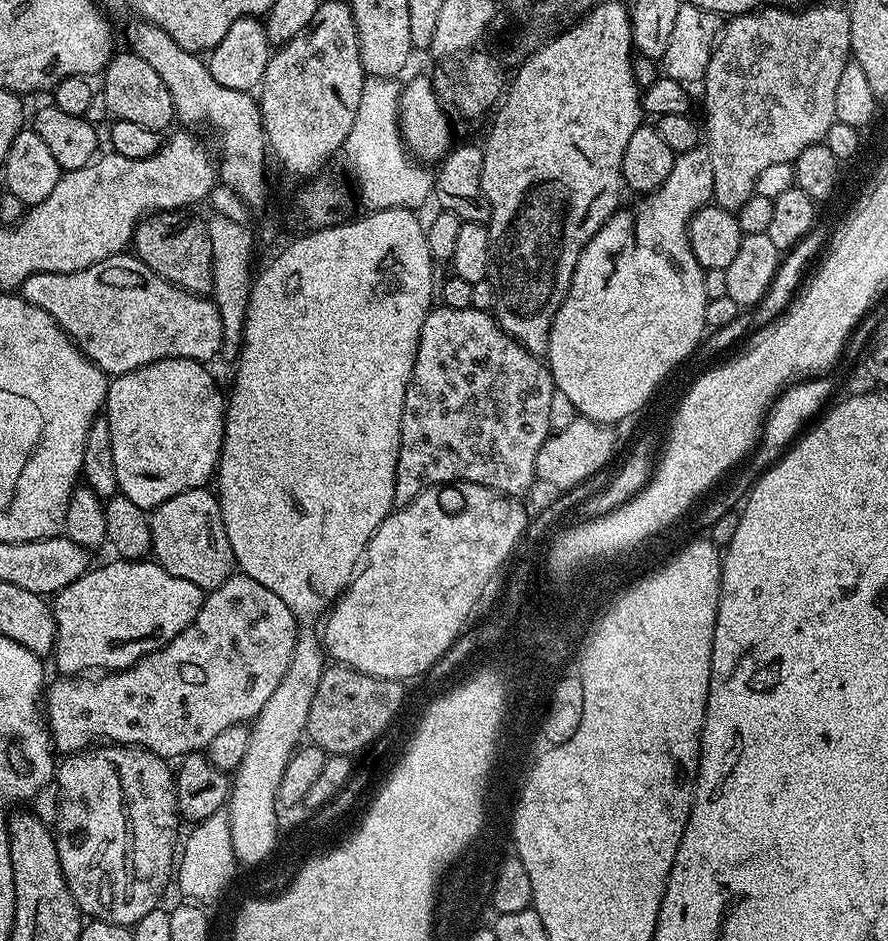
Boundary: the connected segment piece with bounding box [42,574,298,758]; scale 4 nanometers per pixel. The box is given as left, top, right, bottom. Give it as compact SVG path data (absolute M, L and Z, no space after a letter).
M233 574L226 583L211 589L205 595L204 605L196 621L190 626L186 626L186 630L182 630L182 634L175 636L170 643L164 645L157 652L149 652L119 670L97 675L100 676L97 680L91 680L91 675L88 674L64 674L56 678L60 680L54 681L53 684L51 681L42 697L42 712L46 717L46 727L50 733L51 743L54 745L55 751L60 754L71 754L89 747L95 741L92 740L95 736L105 736L108 739L105 741L115 742L120 746L149 748L154 755L165 758L173 758L172 756L183 758L192 752L207 749L208 744L214 742L217 734L222 734L222 730L226 730L226 726L248 724L256 719L262 706L266 706L266 702L270 702L270 694L274 694L274 690L278 690L278 682L282 682L282 678L290 666L290 658L294 654L297 635L298 625L294 614L290 610L290 606L286 606L286 602L282 602L282 598L278 598L278 594L266 590L266 586L262 586L262 582L254 582L254 578L243 574Z

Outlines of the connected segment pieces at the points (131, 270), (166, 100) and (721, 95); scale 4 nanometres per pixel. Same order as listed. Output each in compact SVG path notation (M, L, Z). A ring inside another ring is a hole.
M127 251L102 258L102 262L94 262L94 266L86 266L77 272L36 272L26 278L22 295L57 320L60 329L79 344L80 351L112 378L175 356L209 362L220 355L222 318L216 303L207 295L188 292L169 280L163 280L158 273L150 270L150 266Z
M131 50L117 51L108 61L102 73L102 89L106 96L109 117L134 122L138 126L146 126L146 130L163 133L164 128L171 129L176 120L174 102L170 98L170 90L166 90L166 82L158 78L154 66Z
M820 4L817 8L808 8L805 12L791 12L788 8L767 8L761 6L754 12L743 12L741 16L733 16L723 25L722 35L716 48L712 51L710 66L706 66L706 74L702 81L704 87L704 116L708 119L706 124L706 147L710 154L710 163L714 166L714 190L712 200L719 207L737 210L751 198L756 190L758 174L778 162L792 164L806 150L806 146L827 141L830 126L837 123L834 110L834 98L838 91L838 77L842 70L850 63L852 39L850 38L850 18L847 7L839 8L836 4Z

